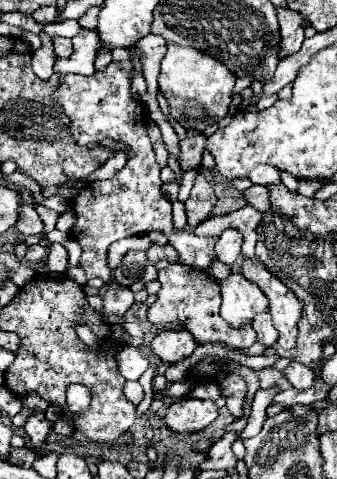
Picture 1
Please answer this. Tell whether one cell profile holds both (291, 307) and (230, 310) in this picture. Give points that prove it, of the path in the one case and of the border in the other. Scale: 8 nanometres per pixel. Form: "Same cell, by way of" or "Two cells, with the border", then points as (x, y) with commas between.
Two cells, with the border (241, 272), (264, 292), (269, 301), (269, 308)

